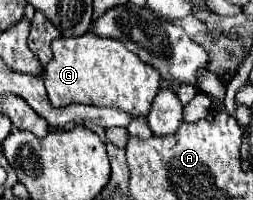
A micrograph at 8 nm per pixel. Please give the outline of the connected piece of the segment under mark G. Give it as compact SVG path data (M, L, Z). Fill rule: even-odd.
M88 32L78 38L58 38L52 42L52 54L54 58L46 64L46 92L50 102L58 106L68 106L68 104L90 104L90 106L106 106L106 108L118 108L122 112L134 114L134 116L148 116L150 104L154 96L160 90L160 74L154 72L154 68L146 62L142 62L136 54L126 50L122 42L112 40L112 38L98 38L96 34Z

